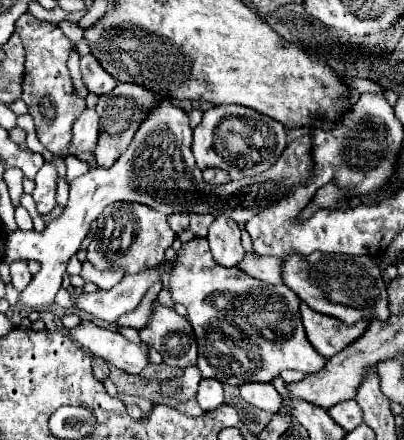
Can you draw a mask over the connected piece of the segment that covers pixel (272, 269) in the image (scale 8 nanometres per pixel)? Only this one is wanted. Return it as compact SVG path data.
M246 252L246 256L242 258L242 262L236 268L246 272L252 278L262 280L262 282L282 284L282 278L280 278L280 258L260 256L256 252Z

